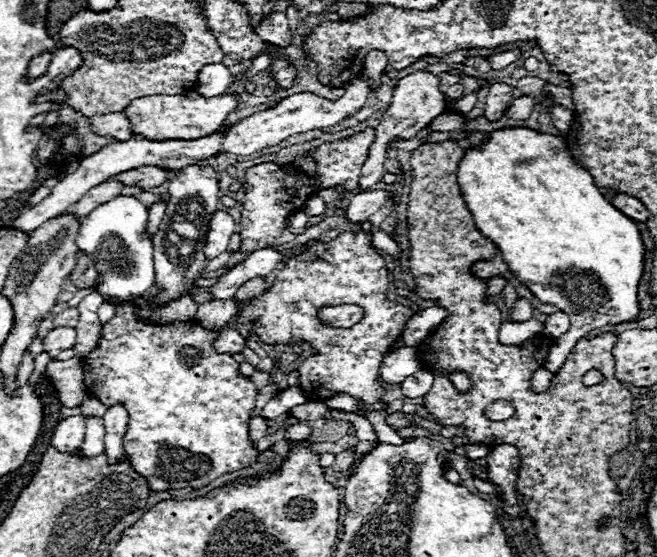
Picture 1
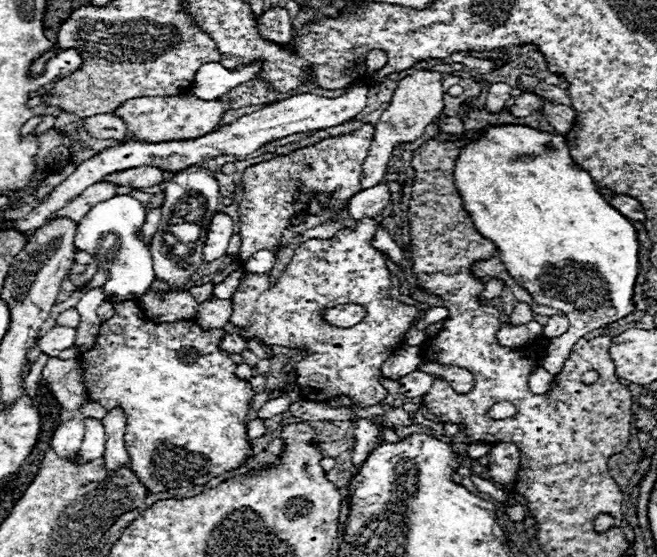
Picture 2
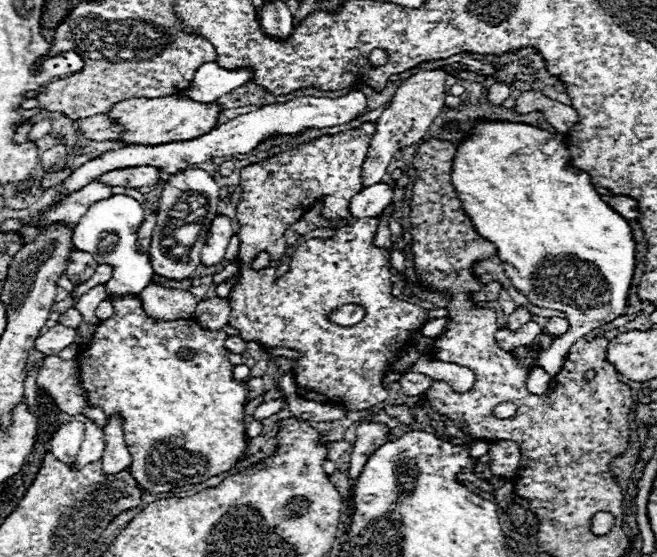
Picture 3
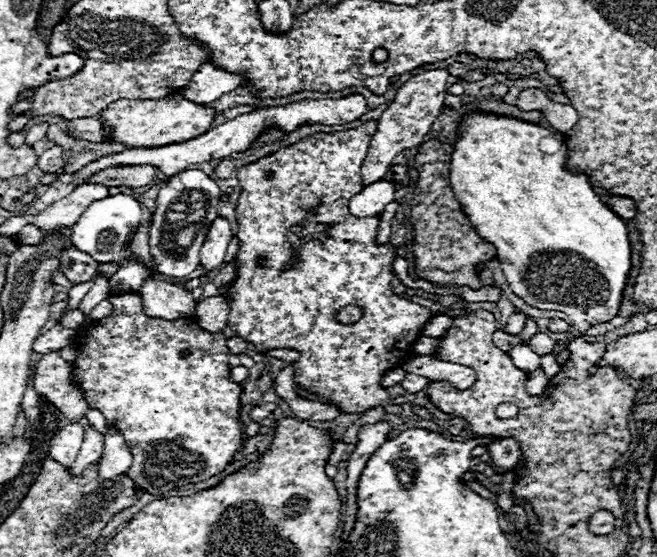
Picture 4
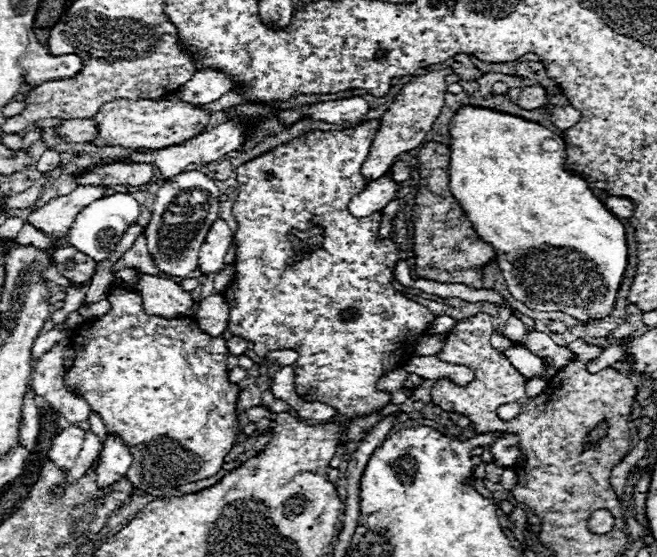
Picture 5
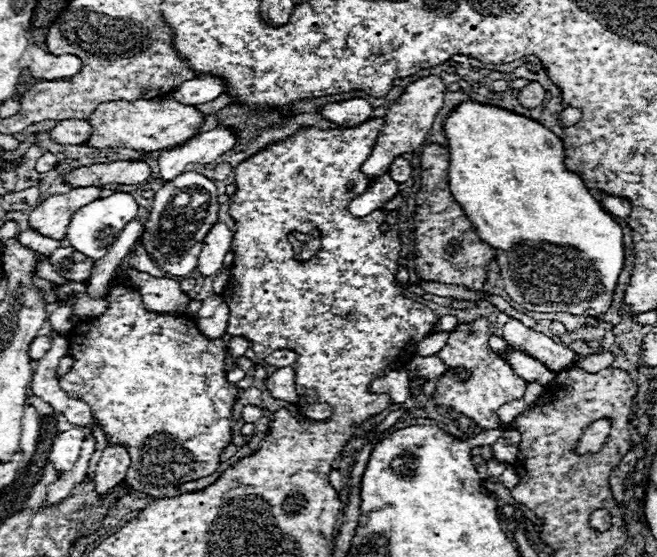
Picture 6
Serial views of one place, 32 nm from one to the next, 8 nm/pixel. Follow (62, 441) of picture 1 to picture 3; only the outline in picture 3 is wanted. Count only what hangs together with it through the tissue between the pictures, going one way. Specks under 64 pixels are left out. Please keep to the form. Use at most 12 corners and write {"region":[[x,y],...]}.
{"region":[[68,422],[50,440],[50,452],[74,464],[84,424]]}

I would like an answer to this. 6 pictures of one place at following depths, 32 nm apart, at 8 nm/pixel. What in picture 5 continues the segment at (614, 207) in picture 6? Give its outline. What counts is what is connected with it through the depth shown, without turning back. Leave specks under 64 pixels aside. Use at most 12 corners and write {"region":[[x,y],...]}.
{"region":[[608,196],[604,206],[618,218],[630,218],[634,204],[628,198]]}

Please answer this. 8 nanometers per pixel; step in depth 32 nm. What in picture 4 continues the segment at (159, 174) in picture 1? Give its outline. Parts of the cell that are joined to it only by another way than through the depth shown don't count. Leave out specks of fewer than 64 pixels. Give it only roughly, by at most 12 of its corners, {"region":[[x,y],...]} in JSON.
{"region":[[150,164],[116,166],[90,176],[88,184],[148,186],[156,176]]}

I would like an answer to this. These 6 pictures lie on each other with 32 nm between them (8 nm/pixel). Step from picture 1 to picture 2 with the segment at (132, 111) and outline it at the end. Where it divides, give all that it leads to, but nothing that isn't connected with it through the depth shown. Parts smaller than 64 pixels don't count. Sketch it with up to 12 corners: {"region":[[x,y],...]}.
{"region":[[136,98],[114,116],[126,140],[192,140],[220,126],[220,100]]}

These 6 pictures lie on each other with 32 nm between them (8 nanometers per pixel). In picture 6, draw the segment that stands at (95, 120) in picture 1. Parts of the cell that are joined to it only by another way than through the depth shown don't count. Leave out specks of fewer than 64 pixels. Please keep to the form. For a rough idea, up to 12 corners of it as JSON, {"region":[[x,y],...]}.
{"region":[[62,120],[50,130],[58,144],[82,144],[90,136],[86,120]]}

